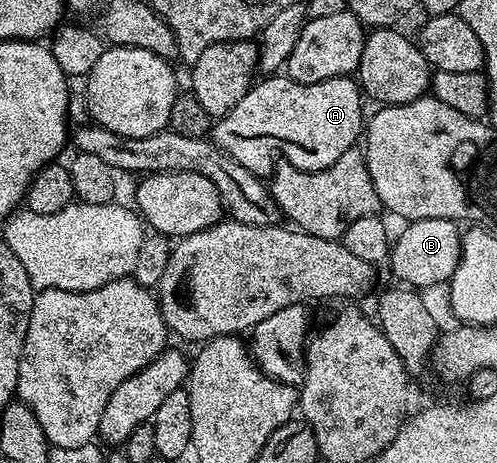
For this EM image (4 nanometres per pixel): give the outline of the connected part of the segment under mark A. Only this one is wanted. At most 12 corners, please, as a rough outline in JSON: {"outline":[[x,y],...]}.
{"outline":[[352,76],[260,79],[210,129],[268,178],[338,162],[361,139]]}

